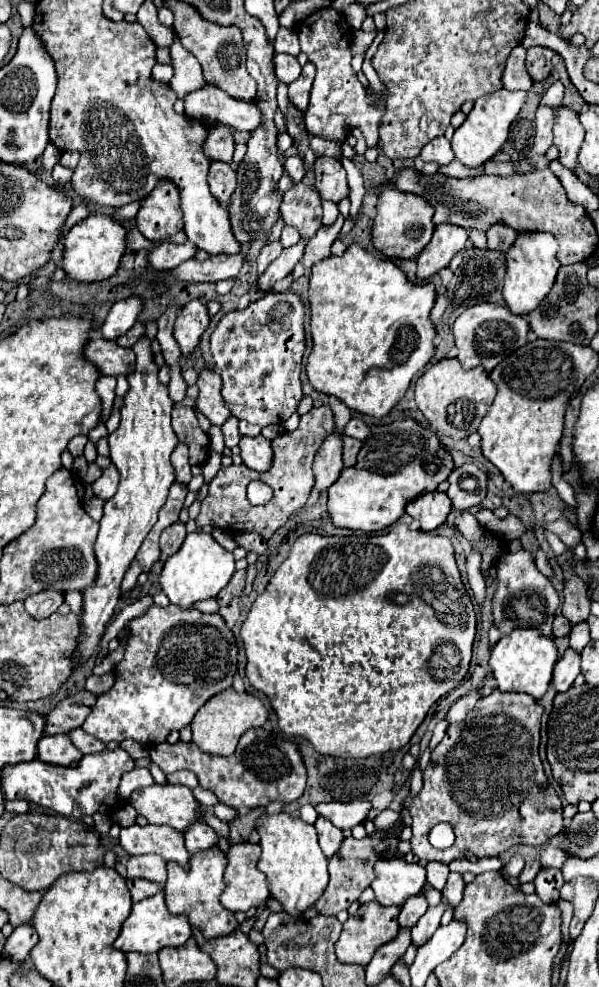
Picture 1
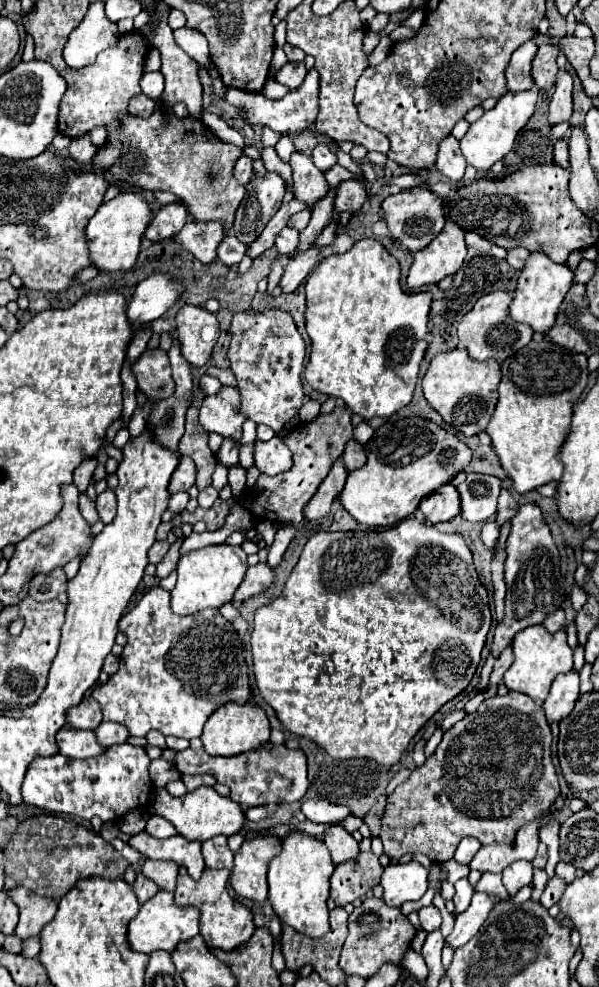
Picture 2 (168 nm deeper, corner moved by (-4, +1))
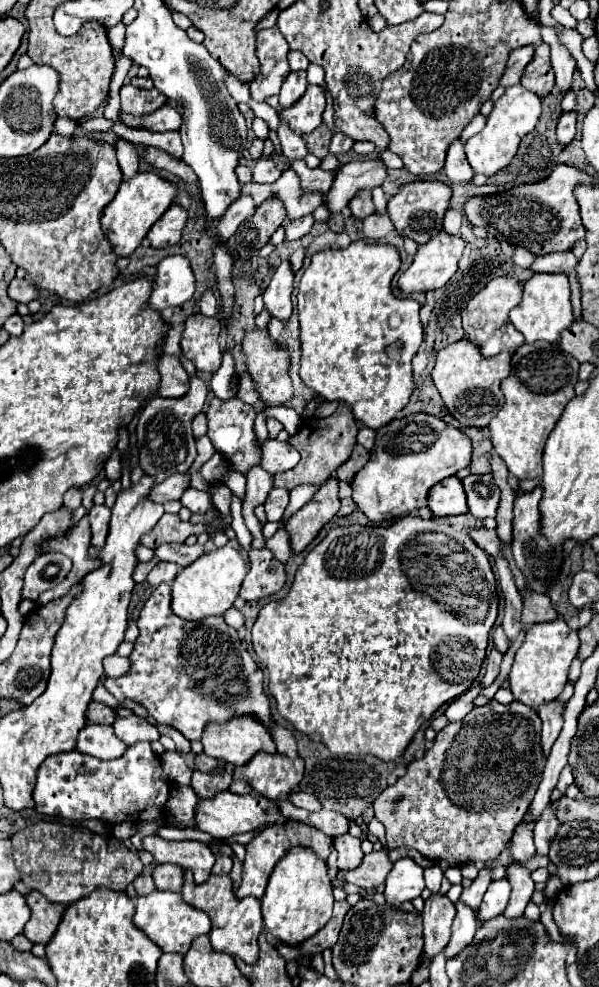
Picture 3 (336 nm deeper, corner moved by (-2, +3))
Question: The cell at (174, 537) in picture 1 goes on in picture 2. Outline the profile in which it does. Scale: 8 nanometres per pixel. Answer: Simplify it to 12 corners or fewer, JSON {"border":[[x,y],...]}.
{"border":[[175,541],[157,565],[157,577],[167,577],[179,561],[181,541]]}

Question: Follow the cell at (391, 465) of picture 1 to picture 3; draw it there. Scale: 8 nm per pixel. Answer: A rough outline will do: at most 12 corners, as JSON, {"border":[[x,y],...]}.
{"border":[[427,413],[377,431],[349,483],[369,521],[467,513],[471,439]]}

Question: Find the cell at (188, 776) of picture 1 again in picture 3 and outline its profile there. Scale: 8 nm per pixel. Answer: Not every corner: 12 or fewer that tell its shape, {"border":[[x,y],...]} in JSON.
{"border":[[233,765],[225,775],[193,771],[191,787],[197,797],[227,791],[233,781]]}

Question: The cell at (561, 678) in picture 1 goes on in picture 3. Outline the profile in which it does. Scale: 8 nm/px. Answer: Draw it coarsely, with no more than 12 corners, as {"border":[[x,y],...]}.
{"border":[[553,699],[539,707],[541,745],[549,755],[561,733],[561,711],[567,701]]}

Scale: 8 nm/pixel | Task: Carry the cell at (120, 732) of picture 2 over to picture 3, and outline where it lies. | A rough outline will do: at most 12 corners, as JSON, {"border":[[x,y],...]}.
{"border":[[119,717],[113,731],[125,745],[159,739],[157,727],[139,717]]}

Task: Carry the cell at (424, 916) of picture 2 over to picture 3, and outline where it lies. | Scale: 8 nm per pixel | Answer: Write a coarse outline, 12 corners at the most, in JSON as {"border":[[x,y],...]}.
{"border":[[437,893],[423,907],[425,953],[451,937],[453,903]]}

